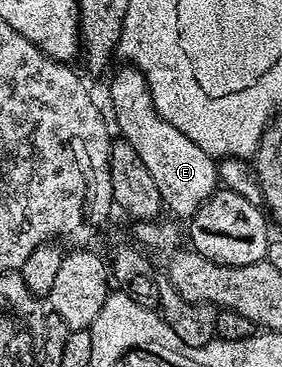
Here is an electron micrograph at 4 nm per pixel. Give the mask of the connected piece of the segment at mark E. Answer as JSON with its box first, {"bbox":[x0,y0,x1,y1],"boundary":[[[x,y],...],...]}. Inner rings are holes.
{"bbox":[108,68,218,219],"boundary":[[[135,68],[124,69],[128,70],[118,71],[108,86],[108,98],[112,101],[112,114],[116,117],[117,128],[120,129],[119,137],[127,140],[134,148],[134,152],[138,152],[142,164],[146,164],[146,168],[154,180],[154,185],[162,196],[167,213],[177,214],[177,216],[172,215],[177,219],[191,219],[192,215],[196,213],[196,209],[218,189],[217,159],[202,152],[202,148],[198,148],[198,144],[194,144],[194,140],[190,140],[182,132],[178,132],[178,128],[174,128],[172,124],[161,117],[154,108],[154,102],[148,91],[148,82],[139,70]]]}

